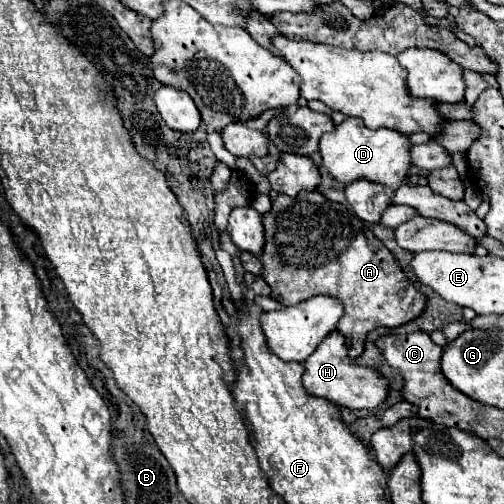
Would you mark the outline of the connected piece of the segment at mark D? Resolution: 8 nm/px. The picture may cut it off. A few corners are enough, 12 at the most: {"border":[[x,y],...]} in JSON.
{"border":[[346,118],[320,140],[342,184],[406,182],[408,136]]}

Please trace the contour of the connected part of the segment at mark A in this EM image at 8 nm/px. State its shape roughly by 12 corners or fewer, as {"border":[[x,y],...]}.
{"border":[[278,194],[260,260],[284,306],[342,300],[350,358],[426,296],[344,204]]}

